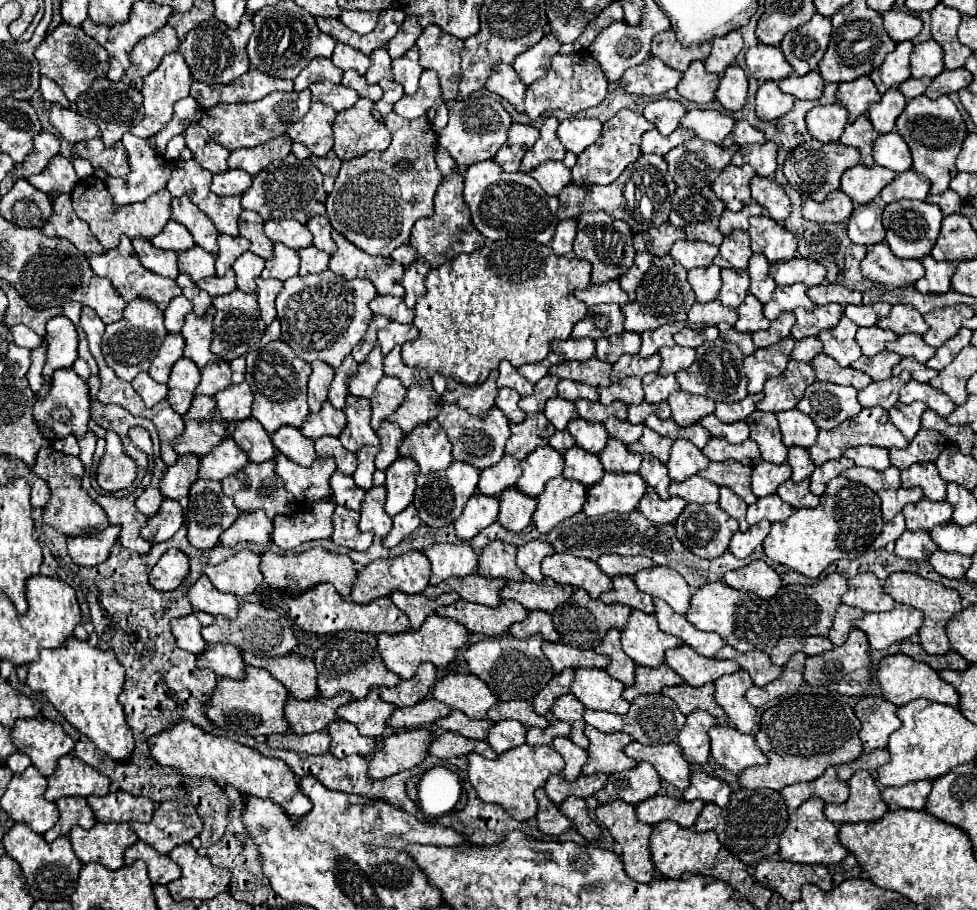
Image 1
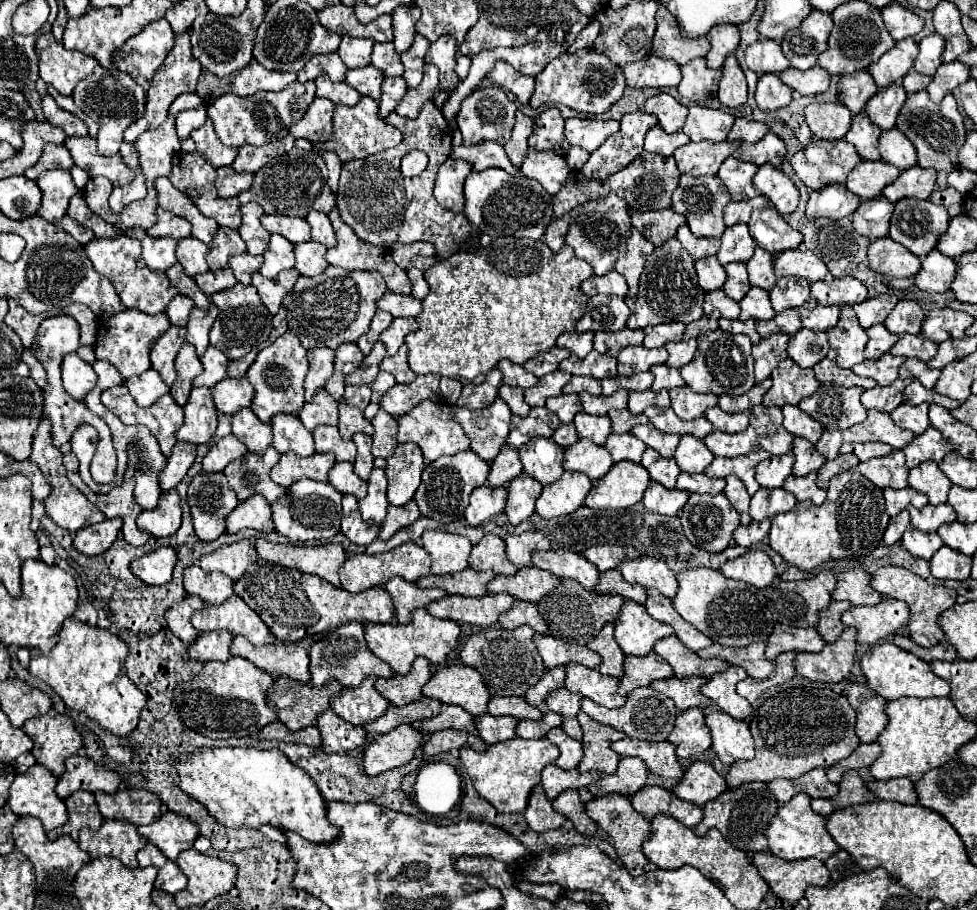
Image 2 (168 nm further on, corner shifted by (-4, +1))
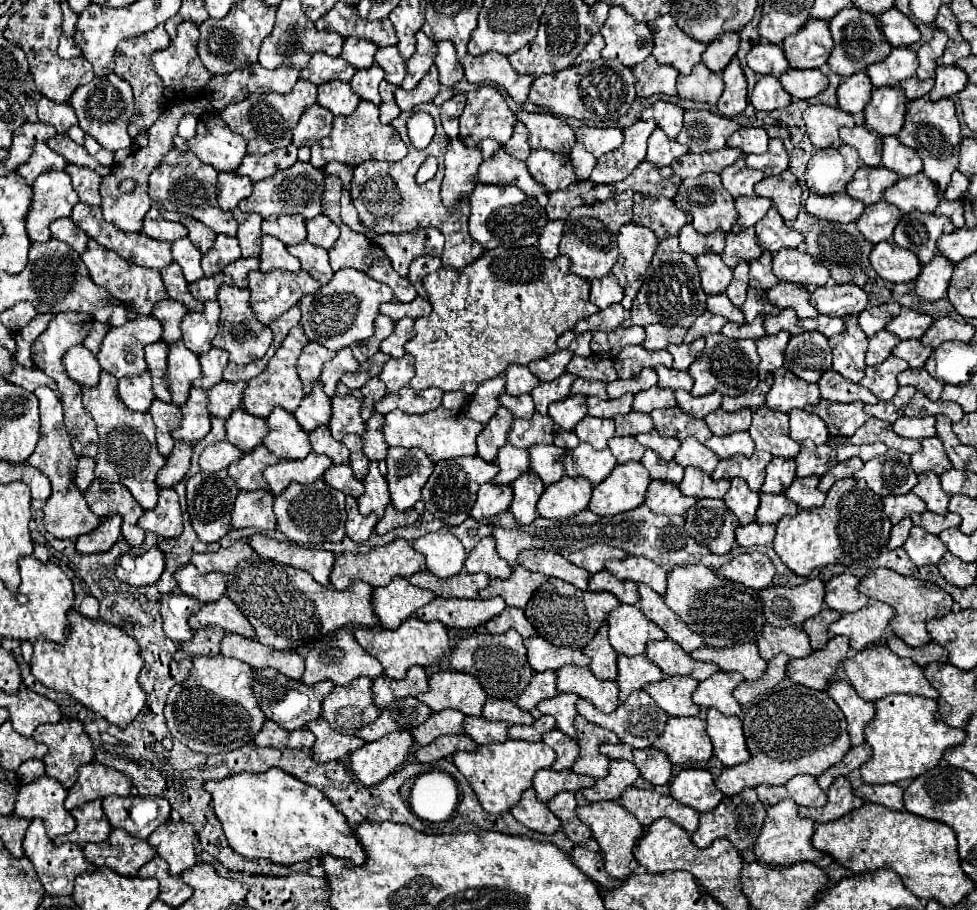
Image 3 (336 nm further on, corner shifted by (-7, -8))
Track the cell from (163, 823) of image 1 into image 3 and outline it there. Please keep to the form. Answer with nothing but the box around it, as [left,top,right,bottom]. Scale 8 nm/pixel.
[147,822,197,876]

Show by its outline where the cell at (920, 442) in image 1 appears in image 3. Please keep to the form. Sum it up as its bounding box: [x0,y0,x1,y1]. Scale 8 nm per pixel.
[911,436,953,474]

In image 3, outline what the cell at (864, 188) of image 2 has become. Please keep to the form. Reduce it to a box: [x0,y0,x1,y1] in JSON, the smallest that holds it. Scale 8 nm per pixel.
[847,166,899,206]

